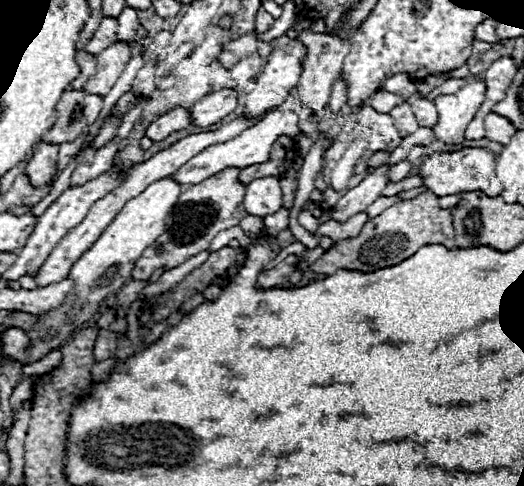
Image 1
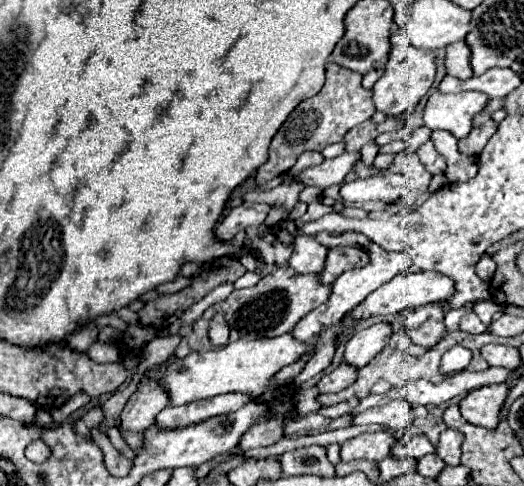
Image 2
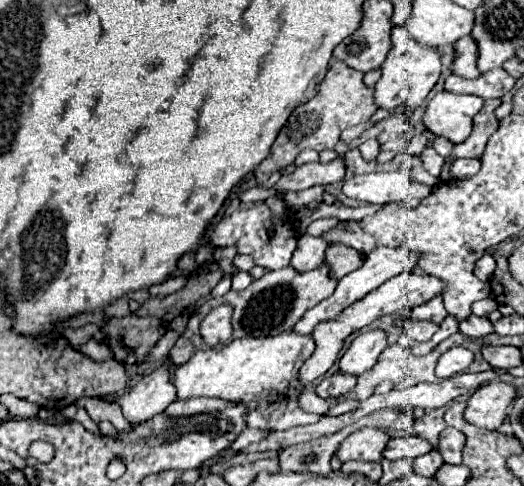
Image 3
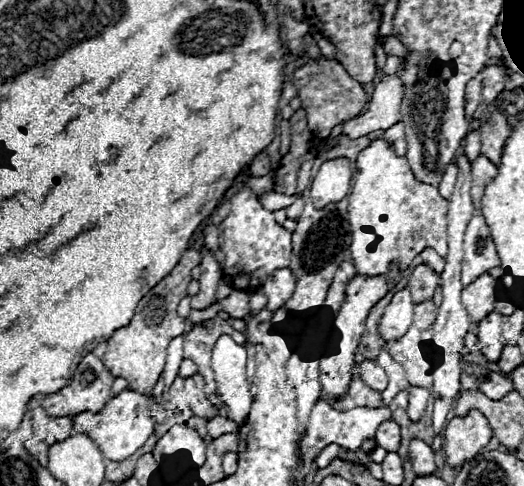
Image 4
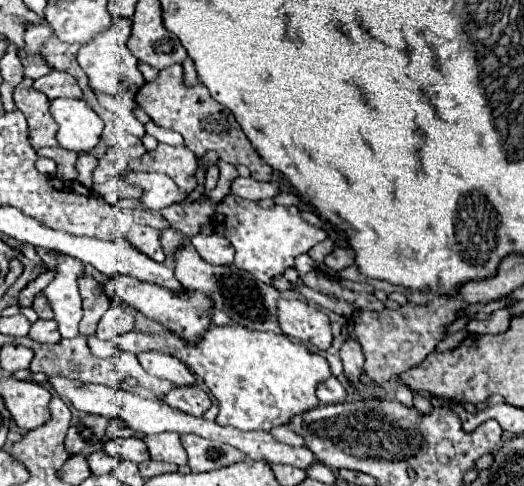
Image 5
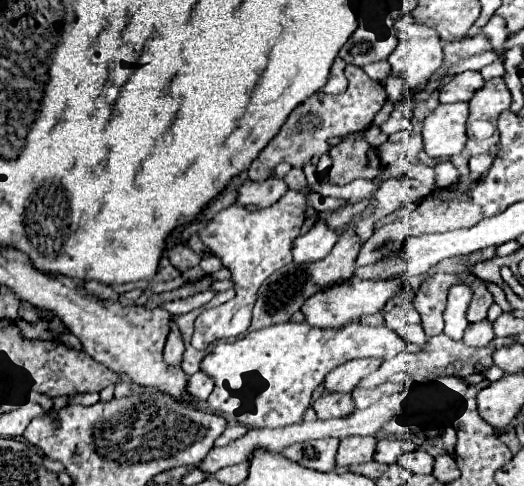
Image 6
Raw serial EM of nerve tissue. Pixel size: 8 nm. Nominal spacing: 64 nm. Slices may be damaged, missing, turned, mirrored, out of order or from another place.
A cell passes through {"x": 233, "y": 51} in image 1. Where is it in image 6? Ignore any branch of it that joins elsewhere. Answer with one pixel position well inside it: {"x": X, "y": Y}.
{"x": 405, "y": 320}

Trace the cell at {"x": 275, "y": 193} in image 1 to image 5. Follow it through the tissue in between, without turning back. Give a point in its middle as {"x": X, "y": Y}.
{"x": 216, "y": 251}

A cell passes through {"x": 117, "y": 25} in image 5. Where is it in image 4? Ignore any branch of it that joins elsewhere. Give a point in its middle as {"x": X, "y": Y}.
{"x": 126, "y": 423}

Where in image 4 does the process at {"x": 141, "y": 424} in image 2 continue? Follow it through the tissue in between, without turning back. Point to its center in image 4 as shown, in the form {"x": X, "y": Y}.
{"x": 384, "y": 112}

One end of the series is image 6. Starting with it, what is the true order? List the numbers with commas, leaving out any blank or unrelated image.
6, 5, 4, 3, 2, 1

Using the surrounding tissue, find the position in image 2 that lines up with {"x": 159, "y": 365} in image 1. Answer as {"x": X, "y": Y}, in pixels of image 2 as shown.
{"x": 111, "y": 294}

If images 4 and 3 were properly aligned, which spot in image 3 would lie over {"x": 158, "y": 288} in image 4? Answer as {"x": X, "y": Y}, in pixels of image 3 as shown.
{"x": 285, "y": 133}

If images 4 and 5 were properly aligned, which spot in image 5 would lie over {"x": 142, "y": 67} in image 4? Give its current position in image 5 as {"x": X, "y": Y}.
{"x": 458, "y": 163}

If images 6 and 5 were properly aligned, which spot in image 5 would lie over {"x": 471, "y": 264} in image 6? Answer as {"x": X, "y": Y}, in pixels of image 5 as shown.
{"x": 52, "y": 264}

